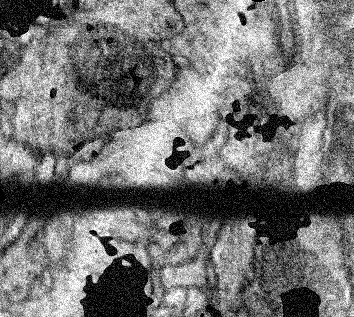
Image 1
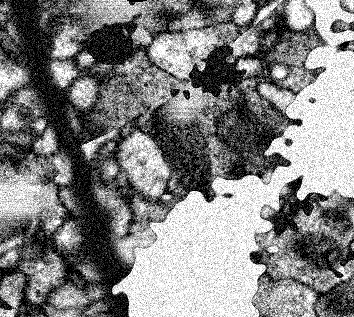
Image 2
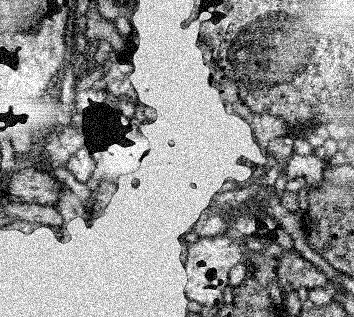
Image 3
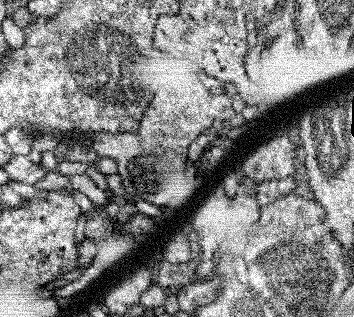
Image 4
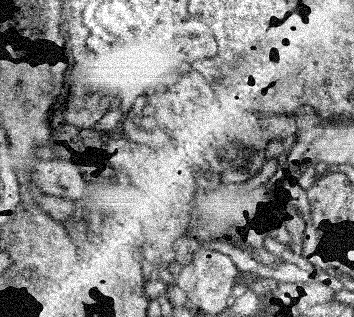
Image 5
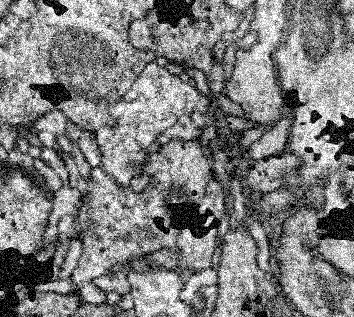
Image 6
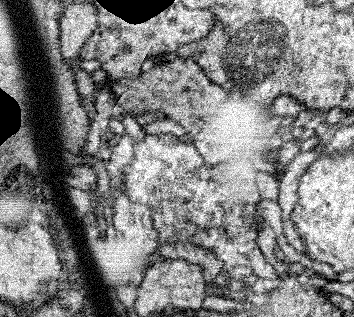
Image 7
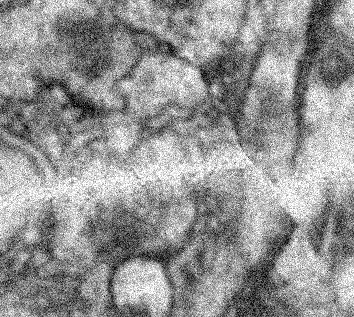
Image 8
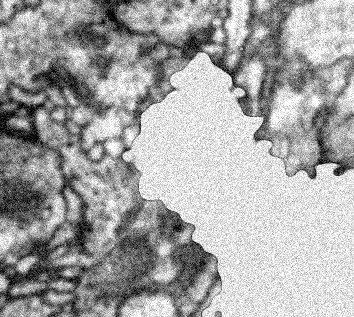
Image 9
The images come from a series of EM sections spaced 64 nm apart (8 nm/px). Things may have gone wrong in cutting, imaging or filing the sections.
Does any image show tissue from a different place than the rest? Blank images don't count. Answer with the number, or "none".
2

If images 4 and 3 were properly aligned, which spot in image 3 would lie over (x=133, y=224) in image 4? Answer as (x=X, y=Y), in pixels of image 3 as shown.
(x=255, y=198)

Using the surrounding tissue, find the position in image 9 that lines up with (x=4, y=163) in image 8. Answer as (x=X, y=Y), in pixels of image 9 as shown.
(x=14, y=163)

